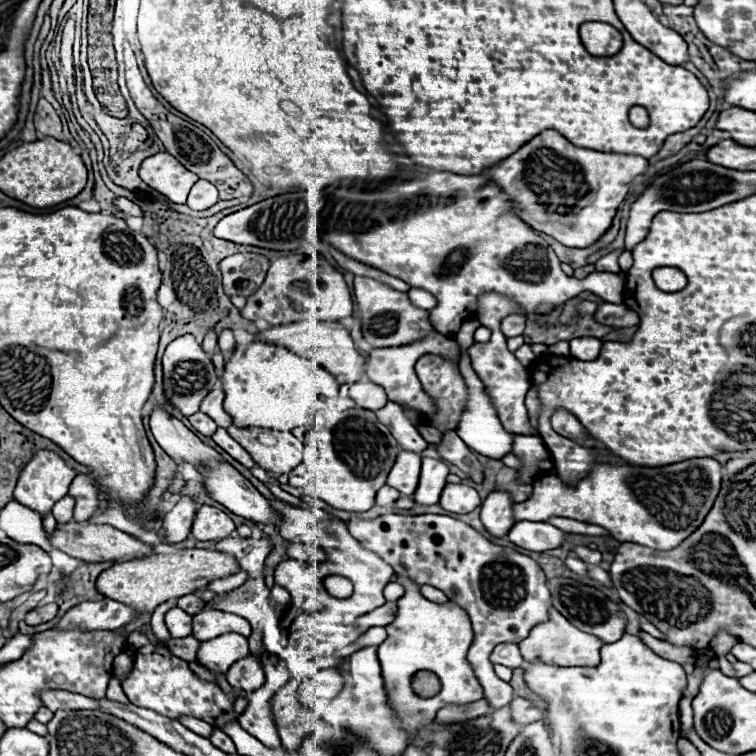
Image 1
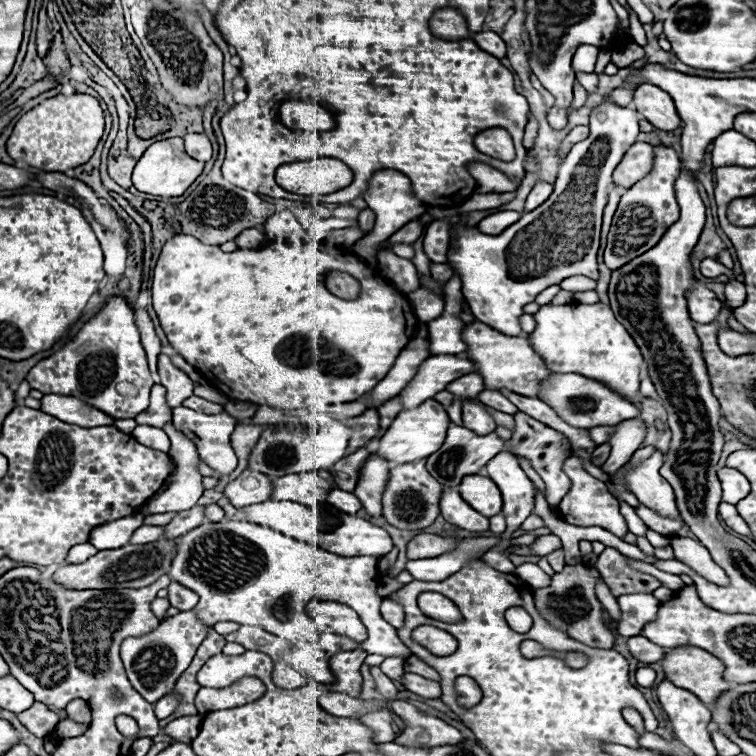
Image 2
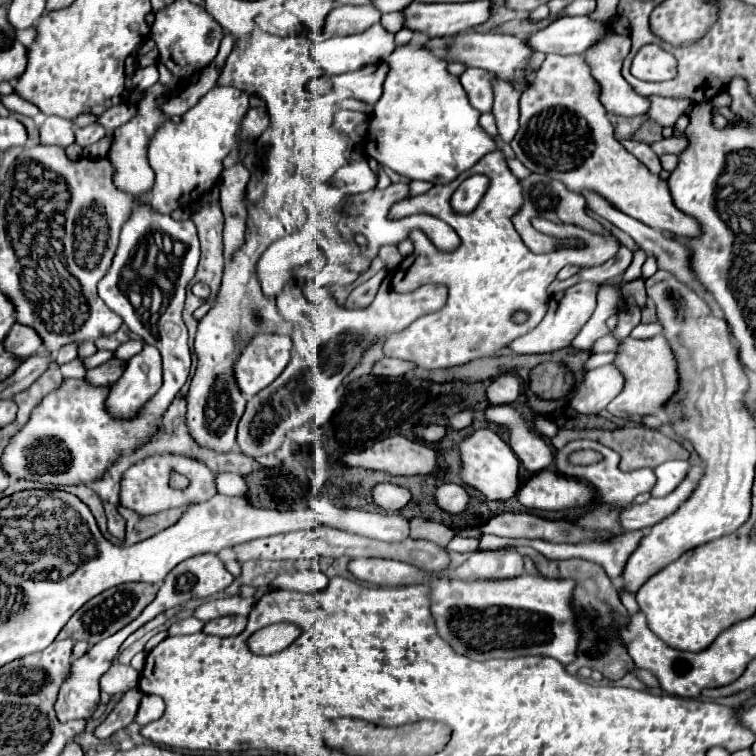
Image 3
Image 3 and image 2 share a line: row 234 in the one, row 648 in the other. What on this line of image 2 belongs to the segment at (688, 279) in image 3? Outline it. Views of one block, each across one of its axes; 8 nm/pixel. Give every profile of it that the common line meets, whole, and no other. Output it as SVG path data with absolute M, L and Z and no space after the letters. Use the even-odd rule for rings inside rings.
M642 634L630 638L630 640L628 640L628 648L630 648L630 652L632 652L640 662L644 662L644 664L656 664L656 662L660 662L660 660L664 658L664 654L666 654L662 646L650 642L650 640L644 638Z

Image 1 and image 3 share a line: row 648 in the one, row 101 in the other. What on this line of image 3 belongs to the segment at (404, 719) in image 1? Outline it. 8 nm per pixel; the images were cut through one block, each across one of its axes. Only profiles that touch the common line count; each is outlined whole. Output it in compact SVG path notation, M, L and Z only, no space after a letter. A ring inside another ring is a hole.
M424 42L400 44L388 58L388 74L384 80L384 94L370 116L368 134L364 140L364 154L392 168L396 174L410 180L428 180L432 184L448 184L460 172L470 170L482 156L496 150L496 140L486 134L480 124L480 112L470 106L468 96L458 80L448 72L448 60L432 54Z

